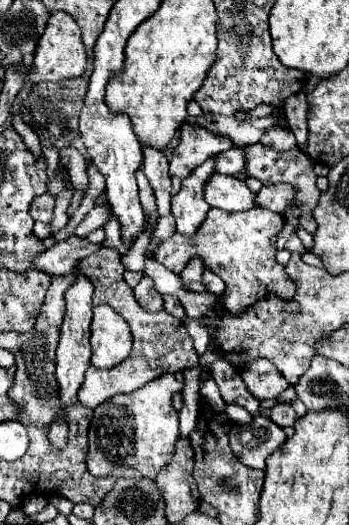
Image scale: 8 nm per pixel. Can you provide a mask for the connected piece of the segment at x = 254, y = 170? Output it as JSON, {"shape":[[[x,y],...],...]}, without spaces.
{"shape":[[[253,144],[253,146],[245,146],[241,148],[241,152],[245,152],[245,172],[247,176],[263,182],[263,186],[269,186],[269,184],[279,184],[279,182],[285,182],[285,184],[291,184],[295,188],[295,196],[291,200],[289,206],[295,206],[301,210],[299,214],[299,224],[309,232],[313,234],[315,232],[315,220],[311,218],[311,212],[313,208],[317,206],[317,200],[321,196],[321,192],[317,190],[315,186],[315,172],[313,172],[313,160],[307,158],[303,152],[299,152],[297,148],[293,150],[287,150],[287,152],[275,152],[263,144]]]}

